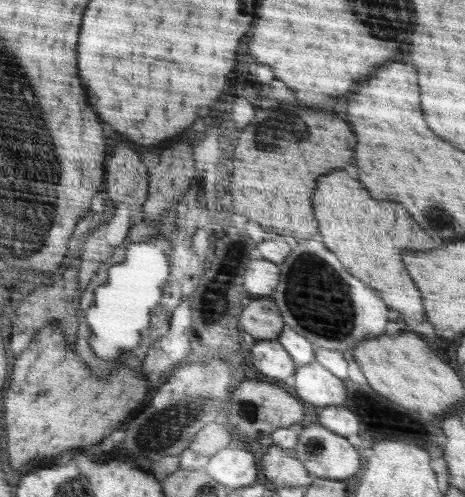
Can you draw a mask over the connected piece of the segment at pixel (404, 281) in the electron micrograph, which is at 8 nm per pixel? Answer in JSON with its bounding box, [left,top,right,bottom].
[316,169,434,320]

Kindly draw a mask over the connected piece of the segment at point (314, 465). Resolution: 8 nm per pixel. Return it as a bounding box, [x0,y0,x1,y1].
[292,424,360,480]

